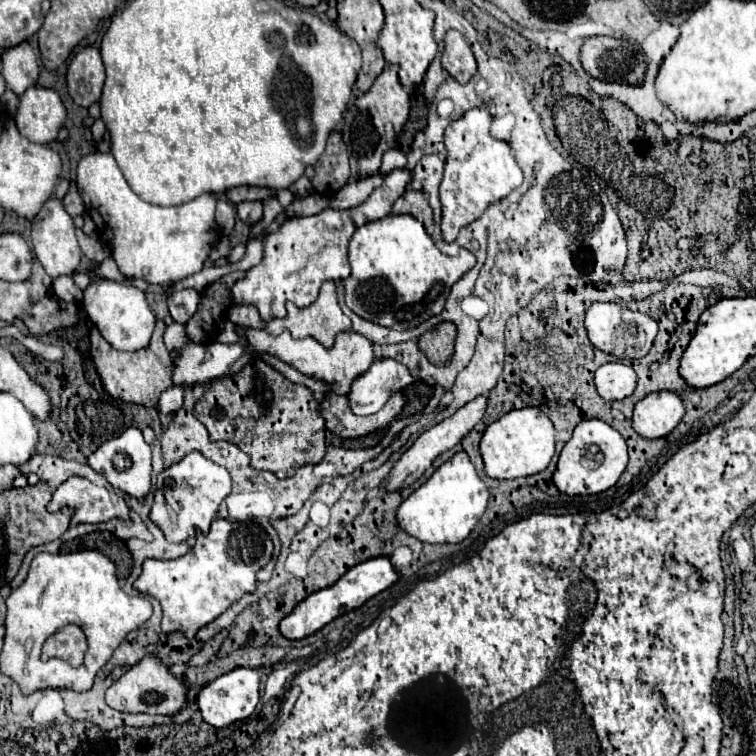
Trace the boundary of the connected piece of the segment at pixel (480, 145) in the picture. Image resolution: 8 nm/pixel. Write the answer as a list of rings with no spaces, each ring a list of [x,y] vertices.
[[[480,104],[462,114],[462,118],[452,120],[444,134],[444,144],[448,150],[444,164],[444,178],[440,184],[440,204],[442,204],[442,238],[454,242],[458,232],[474,222],[494,200],[502,200],[514,188],[522,184],[522,170],[516,164],[508,142],[490,136],[492,116],[488,104]]]

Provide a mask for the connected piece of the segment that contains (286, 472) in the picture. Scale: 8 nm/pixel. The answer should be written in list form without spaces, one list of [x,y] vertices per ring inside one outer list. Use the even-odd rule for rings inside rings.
[[[262,360],[262,370],[248,364],[240,372],[212,380],[204,396],[194,404],[194,416],[206,426],[210,440],[236,444],[250,456],[250,466],[268,470],[278,478],[294,476],[304,464],[318,464],[326,454],[324,418],[312,390],[292,384]]]

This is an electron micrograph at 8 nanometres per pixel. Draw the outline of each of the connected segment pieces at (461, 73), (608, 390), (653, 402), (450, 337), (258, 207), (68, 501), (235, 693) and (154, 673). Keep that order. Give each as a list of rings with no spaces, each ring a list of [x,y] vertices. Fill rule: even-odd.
[[[448,30],[444,36],[442,68],[448,70],[460,84],[466,84],[476,74],[474,54],[458,30]]]
[[[622,362],[602,364],[594,372],[594,384],[596,384],[596,392],[606,402],[624,400],[636,388],[636,372]]]
[[[668,390],[652,392],[634,406],[632,426],[648,440],[668,436],[684,416],[684,404]]]
[[[442,322],[436,328],[424,332],[418,338],[418,346],[432,364],[440,366],[452,358],[454,340],[456,340],[456,326],[452,322]]]
[[[240,202],[236,206],[236,212],[242,222],[256,224],[262,218],[262,202]]]
[[[80,476],[68,478],[54,490],[50,510],[60,510],[64,506],[74,510],[72,524],[108,522],[112,518],[128,520],[128,506],[122,496],[116,496]]]
[[[234,668],[232,672],[226,672],[222,676],[218,676],[216,680],[212,680],[210,684],[206,684],[198,696],[196,696],[196,704],[202,712],[202,718],[210,724],[210,726],[216,726],[216,728],[224,728],[224,726],[230,726],[232,722],[238,722],[238,720],[246,720],[256,704],[258,704],[258,698],[260,698],[260,676],[254,668]]]
[[[154,654],[144,656],[128,672],[124,672],[108,690],[106,704],[118,712],[146,712],[146,714],[176,714],[186,704],[188,686],[176,678]]]

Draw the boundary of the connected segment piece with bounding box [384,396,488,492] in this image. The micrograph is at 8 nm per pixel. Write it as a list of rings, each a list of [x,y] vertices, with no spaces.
[[[480,396],[480,398],[472,400],[472,402],[468,402],[466,406],[462,406],[462,408],[460,408],[456,414],[452,414],[450,418],[446,418],[446,420],[438,422],[436,426],[432,426],[430,430],[422,432],[422,434],[416,438],[416,442],[414,442],[414,444],[398,458],[398,462],[392,466],[392,470],[390,470],[390,474],[388,474],[386,482],[384,482],[384,490],[386,490],[386,492],[390,492],[390,490],[400,490],[400,488],[404,488],[404,486],[410,486],[414,480],[418,480],[418,478],[424,474],[424,470],[432,466],[432,460],[434,460],[436,456],[440,456],[442,452],[454,448],[454,446],[472,430],[472,426],[482,420],[486,402],[488,402],[488,398],[486,398],[486,396]]]

